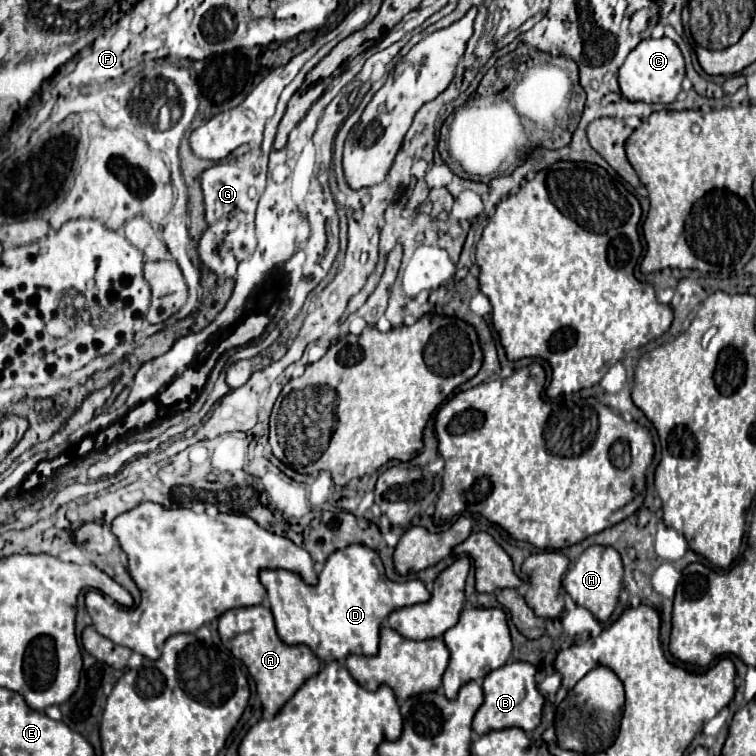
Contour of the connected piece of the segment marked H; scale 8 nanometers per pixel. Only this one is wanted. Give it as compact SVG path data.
M592 545L588 547L580 559L566 571L564 581L562 581L566 593L574 599L574 603L586 607L598 621L608 621L612 615L620 591L622 591L622 561L620 553L614 547L600 547Z

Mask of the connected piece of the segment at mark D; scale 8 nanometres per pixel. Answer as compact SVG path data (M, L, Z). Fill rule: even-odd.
M358 543L334 551L326 559L316 585L304 583L298 573L286 569L262 569L260 581L268 591L280 639L288 645L308 645L322 661L344 661L350 653L376 655L380 625L388 613L406 605L424 603L430 597L418 579L404 583L388 581L378 551Z

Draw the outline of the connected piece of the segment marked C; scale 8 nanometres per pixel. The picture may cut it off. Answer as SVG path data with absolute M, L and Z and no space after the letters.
M644 39L640 41L630 55L626 57L624 65L620 67L620 89L624 97L630 101L648 101L648 103L674 103L682 91L682 79L686 77L684 71L684 57L678 45L668 39Z

